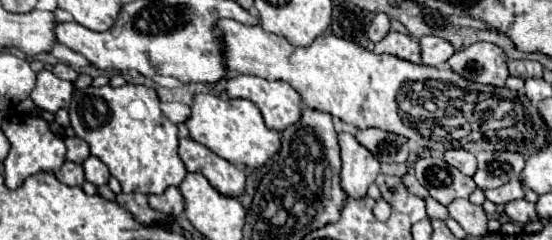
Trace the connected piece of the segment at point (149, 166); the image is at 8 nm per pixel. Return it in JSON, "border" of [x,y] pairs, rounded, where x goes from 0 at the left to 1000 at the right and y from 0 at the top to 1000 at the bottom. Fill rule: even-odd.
{"border":[[[232,346],[225,363],[156,363],[138,379],[127,421],[127,504],[134,554],[163,604],[163,638],[196,688],[225,804],[275,813],[293,804],[308,771],[322,779],[333,754],[337,696],[322,654],[322,529],[290,463],[290,413],[275,363]]]}

